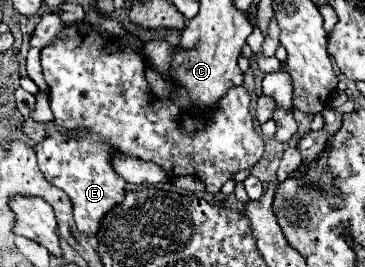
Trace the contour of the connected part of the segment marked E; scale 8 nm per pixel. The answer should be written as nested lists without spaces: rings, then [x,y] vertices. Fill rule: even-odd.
[[[81,22],[81,24],[67,26],[51,46],[41,50],[41,66],[43,66],[43,76],[51,90],[49,104],[55,114],[55,120],[49,124],[47,140],[37,144],[37,162],[43,176],[51,184],[67,192],[67,196],[73,202],[77,228],[87,236],[93,236],[99,230],[101,218],[115,204],[119,204],[125,194],[125,180],[117,176],[109,164],[113,150],[141,160],[155,162],[169,174],[169,178],[183,176],[183,174],[195,176],[207,184],[207,192],[211,194],[217,194],[225,184],[225,180],[233,178],[235,172],[253,168],[263,156],[263,136],[257,134],[253,128],[253,118],[249,114],[249,94],[245,92],[243,86],[231,88],[221,98],[221,102],[211,112],[205,114],[205,120],[207,120],[205,128],[197,130],[195,134],[183,134],[181,120],[187,114],[191,114],[189,112],[191,102],[187,100],[185,92],[175,84],[169,86],[137,52],[133,50],[107,52],[105,50],[107,42],[109,42],[109,36]],[[53,124],[59,124],[71,130],[85,126],[87,130],[91,130],[91,138],[65,138],[53,128]]]

